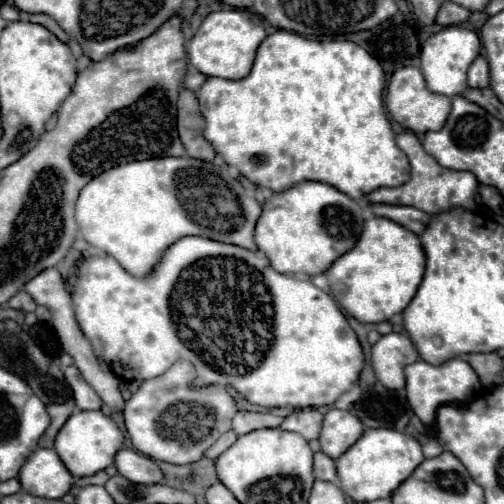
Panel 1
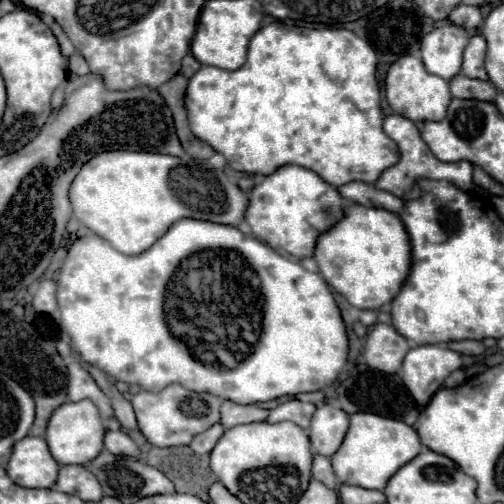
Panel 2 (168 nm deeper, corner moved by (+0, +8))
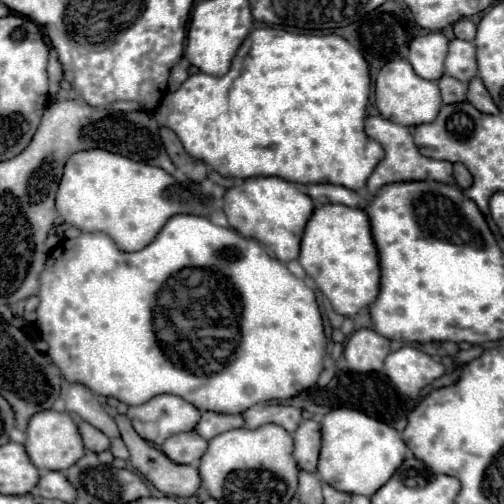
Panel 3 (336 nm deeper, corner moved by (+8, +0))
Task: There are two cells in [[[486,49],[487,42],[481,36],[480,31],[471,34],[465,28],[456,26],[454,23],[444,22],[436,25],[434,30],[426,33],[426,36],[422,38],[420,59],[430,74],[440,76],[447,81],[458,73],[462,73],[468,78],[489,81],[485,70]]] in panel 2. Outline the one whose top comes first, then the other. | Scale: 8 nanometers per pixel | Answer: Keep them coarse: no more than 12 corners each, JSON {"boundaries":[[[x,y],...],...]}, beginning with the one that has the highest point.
{"boundaries":[[[444,22],[422,38],[422,63],[451,80],[471,33]],[[472,32],[460,73],[489,81],[485,70],[487,42]]]}

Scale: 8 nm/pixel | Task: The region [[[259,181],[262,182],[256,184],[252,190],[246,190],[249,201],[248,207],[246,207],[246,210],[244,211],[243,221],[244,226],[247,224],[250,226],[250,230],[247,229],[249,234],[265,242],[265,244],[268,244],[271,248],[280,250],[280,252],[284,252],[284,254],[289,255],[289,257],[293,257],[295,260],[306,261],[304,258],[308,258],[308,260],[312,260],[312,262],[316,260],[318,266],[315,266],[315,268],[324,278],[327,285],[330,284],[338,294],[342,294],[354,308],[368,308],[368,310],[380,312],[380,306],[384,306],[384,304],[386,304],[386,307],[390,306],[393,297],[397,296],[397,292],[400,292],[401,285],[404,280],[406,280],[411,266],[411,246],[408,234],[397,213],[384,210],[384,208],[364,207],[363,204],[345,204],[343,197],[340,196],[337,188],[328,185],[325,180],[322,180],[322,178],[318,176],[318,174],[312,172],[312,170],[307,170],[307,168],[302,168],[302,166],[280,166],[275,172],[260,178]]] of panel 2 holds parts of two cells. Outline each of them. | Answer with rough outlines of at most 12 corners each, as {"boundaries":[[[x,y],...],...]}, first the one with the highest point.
{"boundaries":[[[280,166],[246,190],[249,234],[295,260],[344,214],[338,189]],[[345,204],[312,262],[354,308],[400,292],[411,246],[397,213]]]}

